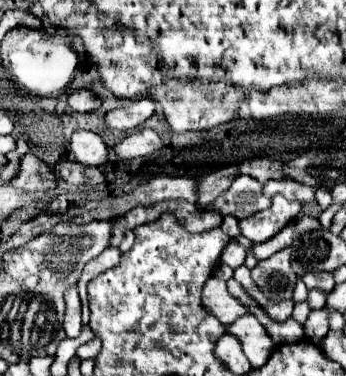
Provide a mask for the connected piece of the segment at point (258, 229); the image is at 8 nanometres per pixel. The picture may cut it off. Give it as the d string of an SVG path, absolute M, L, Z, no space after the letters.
M283 195L273 197L273 205L265 211L259 211L247 219L239 221L241 233L253 241L263 243L271 239L275 233L279 233L289 221L297 219L301 213L301 205L297 201L289 201Z

